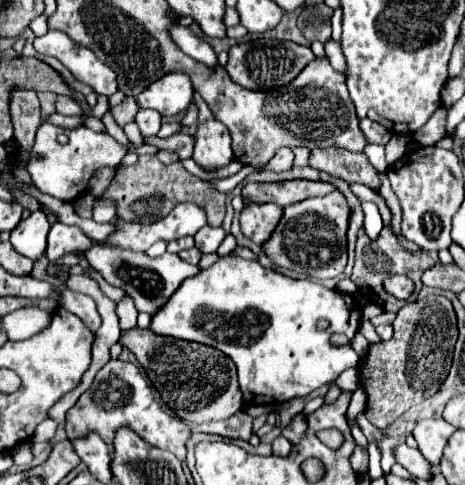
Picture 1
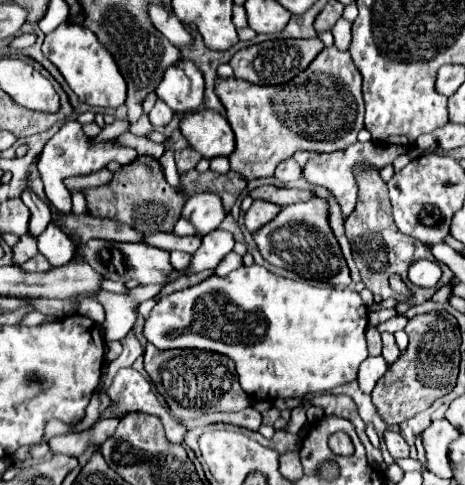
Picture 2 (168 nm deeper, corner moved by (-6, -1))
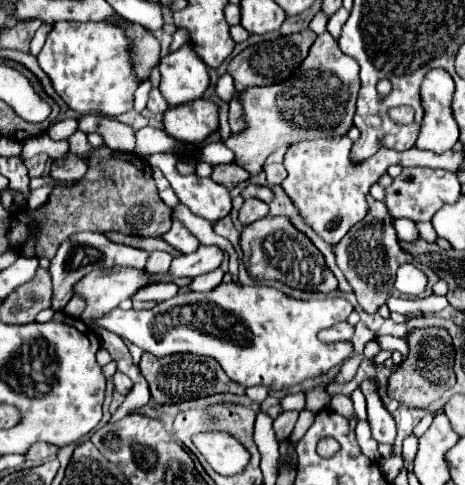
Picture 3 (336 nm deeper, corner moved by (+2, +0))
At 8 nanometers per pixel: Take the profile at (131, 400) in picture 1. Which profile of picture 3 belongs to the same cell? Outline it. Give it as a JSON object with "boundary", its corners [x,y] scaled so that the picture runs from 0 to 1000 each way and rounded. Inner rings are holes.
{"boundary":[[[258,765],[245,773],[245,781],[241,781],[241,786],[245,786],[245,802],[249,802],[258,814],[271,814],[271,810],[280,806],[280,798],[284,798],[280,777],[271,777],[271,773],[267,773],[267,769],[258,769]]]}

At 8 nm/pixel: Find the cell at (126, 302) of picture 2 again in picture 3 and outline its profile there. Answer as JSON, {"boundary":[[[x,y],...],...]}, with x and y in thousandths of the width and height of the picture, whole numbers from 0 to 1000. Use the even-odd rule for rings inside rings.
{"boundary":[[[430,505],[417,522],[409,526],[387,526],[378,534],[370,534],[366,571],[422,571],[447,559],[460,559],[465,551],[473,551],[482,530],[482,518],[465,505]]]}

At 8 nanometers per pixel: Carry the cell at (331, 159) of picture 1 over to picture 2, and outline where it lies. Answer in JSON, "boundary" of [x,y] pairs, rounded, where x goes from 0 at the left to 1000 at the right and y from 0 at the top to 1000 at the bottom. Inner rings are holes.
{"boundary":[[[809,351],[796,355],[770,355],[770,384],[774,384],[774,400],[770,400],[770,421],[766,433],[757,437],[757,445],[744,454],[744,487],[748,499],[757,507],[757,524],[761,524],[761,540],[774,557],[774,573],[787,586],[787,594],[800,606],[817,606],[822,614],[852,614],[856,623],[882,623],[882,627],[908,627],[916,619],[925,619],[933,610],[933,594],[925,598],[903,598],[899,590],[882,586],[873,573],[873,557],[882,548],[886,536],[895,532],[920,532],[933,536],[920,507],[903,503],[899,495],[886,495],[886,487],[869,487],[847,454],[843,454],[843,421],[834,408],[834,388],[822,375],[817,359]],[[856,565],[865,573],[865,581],[873,586],[873,594],[882,598],[882,610],[865,610],[856,602],[847,602],[839,594],[839,569]]]}

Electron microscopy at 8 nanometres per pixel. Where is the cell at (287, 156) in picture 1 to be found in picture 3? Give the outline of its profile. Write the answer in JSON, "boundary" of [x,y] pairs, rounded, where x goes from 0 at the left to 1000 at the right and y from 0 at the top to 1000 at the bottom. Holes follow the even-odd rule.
{"boundary":[[[581,336],[568,344],[568,357],[572,357],[572,373],[581,381],[594,381],[594,377],[606,377],[615,369],[615,348],[602,340],[602,336]]]}

